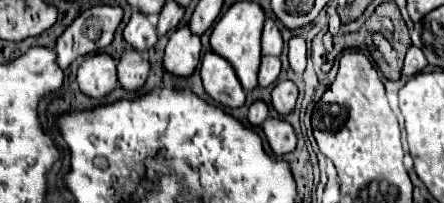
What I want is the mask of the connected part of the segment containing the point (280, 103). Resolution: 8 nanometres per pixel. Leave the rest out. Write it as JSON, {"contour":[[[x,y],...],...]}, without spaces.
{"contour":[[[283,81],[279,83],[273,93],[271,93],[271,105],[273,109],[279,113],[279,115],[289,115],[295,107],[295,101],[297,101],[297,85],[293,81]]]}

